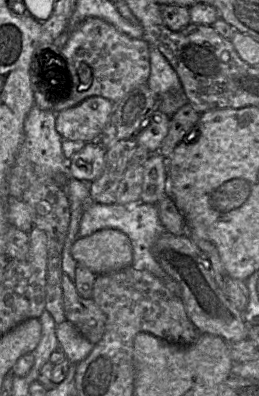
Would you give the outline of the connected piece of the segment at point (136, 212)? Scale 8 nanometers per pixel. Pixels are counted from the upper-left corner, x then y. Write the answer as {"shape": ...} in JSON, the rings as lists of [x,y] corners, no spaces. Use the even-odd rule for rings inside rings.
{"shape":[[[89,202],[85,207],[78,236],[88,237],[91,234],[103,230],[115,229],[126,234],[132,245],[132,264],[131,266],[137,270],[146,270],[159,278],[164,285],[177,297],[181,298],[181,288],[179,284],[173,280],[159,265],[152,254],[152,247],[155,241],[164,233],[167,232],[159,219],[158,208],[156,204],[138,202],[136,204],[112,204],[102,205]]]}

